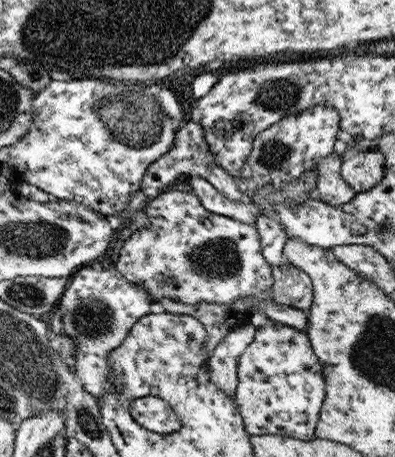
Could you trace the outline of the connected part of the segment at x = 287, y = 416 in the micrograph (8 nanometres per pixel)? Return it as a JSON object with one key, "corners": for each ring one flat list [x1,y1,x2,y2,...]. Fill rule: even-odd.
{"corners":[[268,319,265,324,255,328,254,339,237,360,238,384,236,402,246,434,282,435,298,440,310,441,316,438,317,422,320,420,322,406,325,405,324,368,312,348,309,335,292,326]]}

